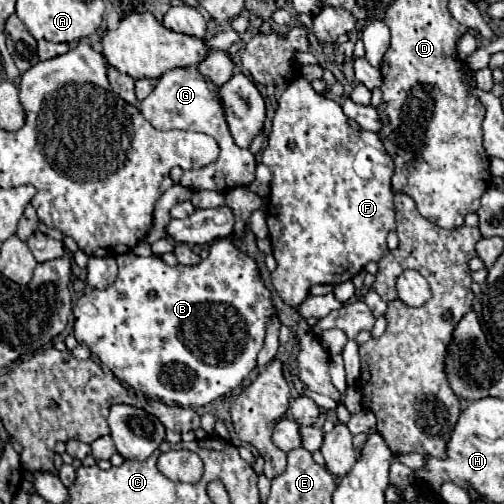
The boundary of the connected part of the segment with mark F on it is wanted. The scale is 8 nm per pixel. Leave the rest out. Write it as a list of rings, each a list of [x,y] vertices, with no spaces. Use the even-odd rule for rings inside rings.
[[[295,78],[291,84],[287,84],[285,92],[281,94],[279,98],[279,108],[275,112],[275,118],[273,118],[273,130],[269,132],[269,140],[267,140],[267,148],[263,150],[263,164],[269,166],[269,170],[273,172],[273,180],[271,180],[271,200],[269,200],[269,208],[267,208],[267,224],[269,224],[269,236],[271,236],[271,244],[273,244],[273,256],[277,260],[277,268],[271,272],[271,280],[273,280],[273,286],[279,294],[279,298],[291,306],[293,310],[297,310],[301,306],[301,302],[307,298],[309,294],[309,288],[315,286],[315,284],[331,284],[331,286],[337,286],[341,282],[347,282],[347,280],[353,280],[353,276],[371,260],[379,262],[381,256],[389,250],[387,248],[387,234],[391,230],[395,230],[395,206],[393,206],[393,190],[391,190],[391,176],[393,176],[393,160],[391,156],[387,156],[387,150],[383,148],[383,142],[379,140],[377,134],[373,132],[367,132],[363,130],[359,124],[355,124],[355,120],[347,118],[343,114],[343,108],[333,102],[331,98],[327,96],[321,96],[317,94],[309,80],[305,78]],[[289,142],[295,142],[295,150],[289,150],[287,144]],[[353,160],[361,160],[361,176],[355,172],[355,166],[353,166]]]

